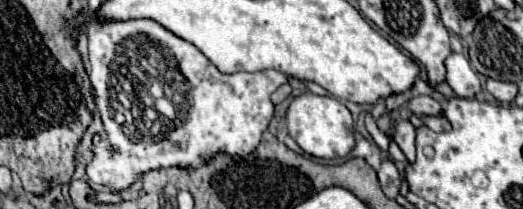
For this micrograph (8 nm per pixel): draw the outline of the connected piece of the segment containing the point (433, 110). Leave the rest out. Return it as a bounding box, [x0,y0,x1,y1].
[409,96,443,116]

